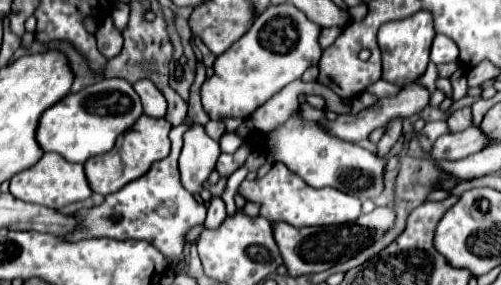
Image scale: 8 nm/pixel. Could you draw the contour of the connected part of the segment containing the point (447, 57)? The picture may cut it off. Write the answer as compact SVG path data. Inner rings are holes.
M436 34L434 42L432 42L432 54L430 60L434 64L442 64L442 62L456 62L458 60L458 48L454 44L454 40L450 40L444 34Z

